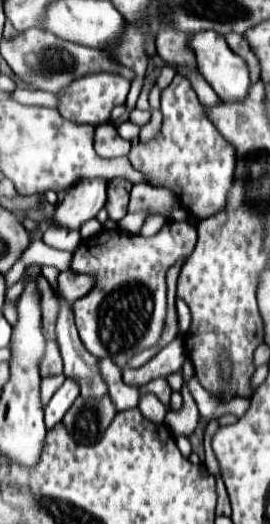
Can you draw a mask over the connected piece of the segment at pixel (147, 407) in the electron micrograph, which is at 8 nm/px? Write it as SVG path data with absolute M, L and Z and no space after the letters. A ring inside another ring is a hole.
M145 395L145 397L139 401L139 409L141 409L141 413L143 413L149 421L163 423L169 407L167 407L165 403L161 403L155 395Z

